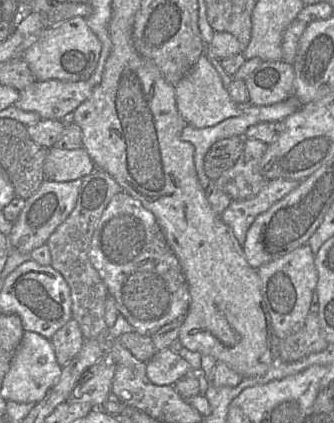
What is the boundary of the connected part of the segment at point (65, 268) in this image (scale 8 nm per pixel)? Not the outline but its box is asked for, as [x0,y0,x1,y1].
[46,168,123,339]

